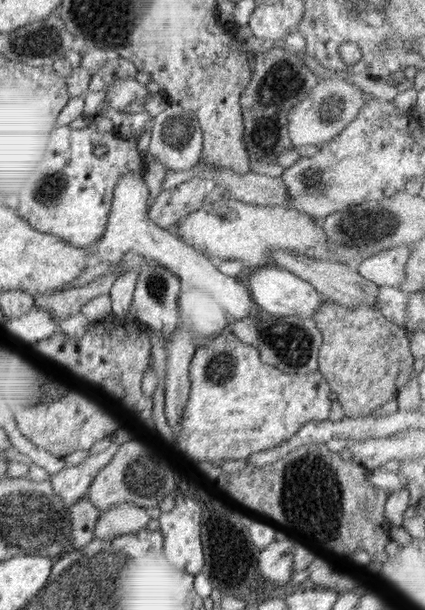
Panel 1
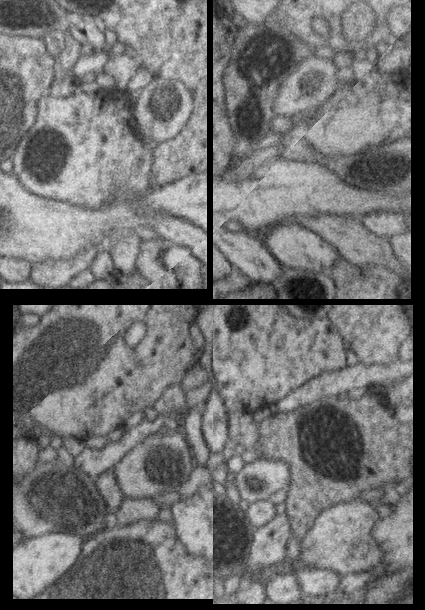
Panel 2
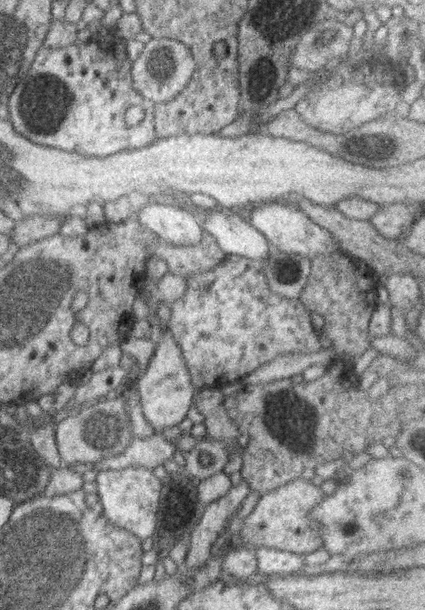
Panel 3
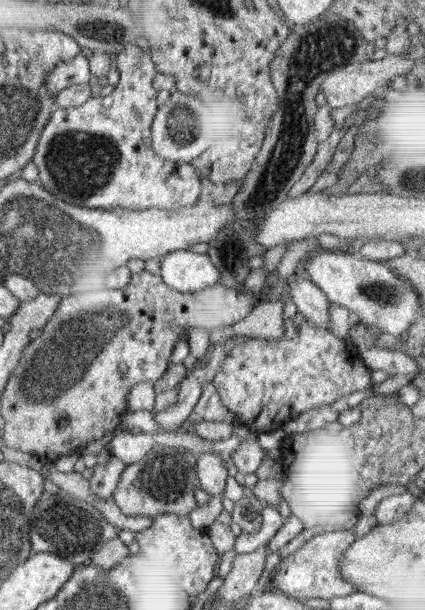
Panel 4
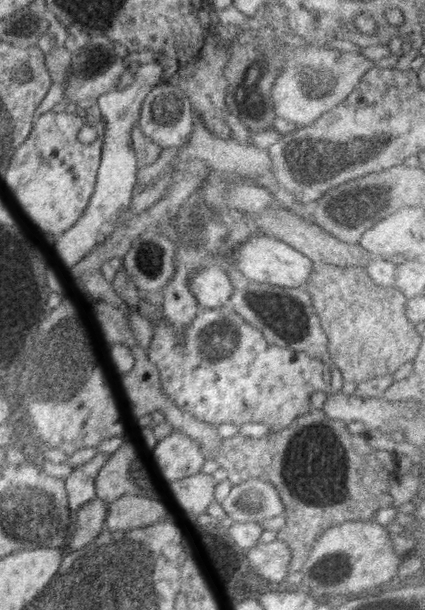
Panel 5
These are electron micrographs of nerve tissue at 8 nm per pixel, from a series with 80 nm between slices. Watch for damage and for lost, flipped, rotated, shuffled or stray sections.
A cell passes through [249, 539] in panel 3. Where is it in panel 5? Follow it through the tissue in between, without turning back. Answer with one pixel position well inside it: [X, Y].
[357, 556]

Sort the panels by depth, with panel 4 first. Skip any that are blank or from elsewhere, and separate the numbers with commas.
4, 3, 2, 1, 5

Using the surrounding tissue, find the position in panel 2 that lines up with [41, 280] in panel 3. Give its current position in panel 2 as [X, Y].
[78, 336]

